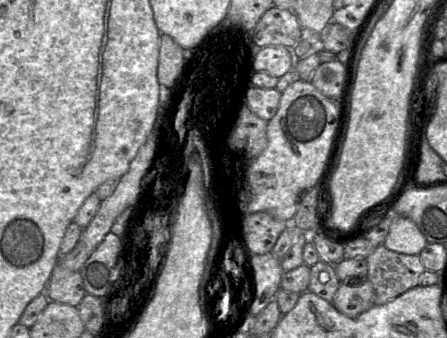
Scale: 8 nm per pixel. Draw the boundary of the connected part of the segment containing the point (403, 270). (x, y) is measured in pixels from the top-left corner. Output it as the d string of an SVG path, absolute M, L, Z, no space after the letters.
M384 244L377 246L366 259L368 263L367 279L373 286L375 305L384 305L418 286L419 277L425 271L419 255L397 253L387 249Z

